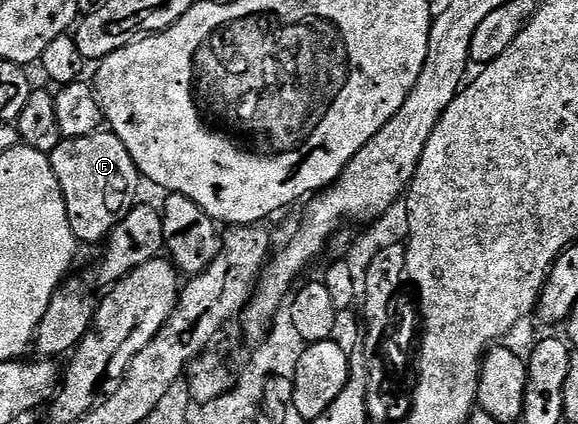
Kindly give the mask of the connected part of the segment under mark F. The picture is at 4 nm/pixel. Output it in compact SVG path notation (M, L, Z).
M112 132L64 139L49 159L63 192L71 232L78 243L104 243L138 201L139 175L135 160L131 160L125 145Z

